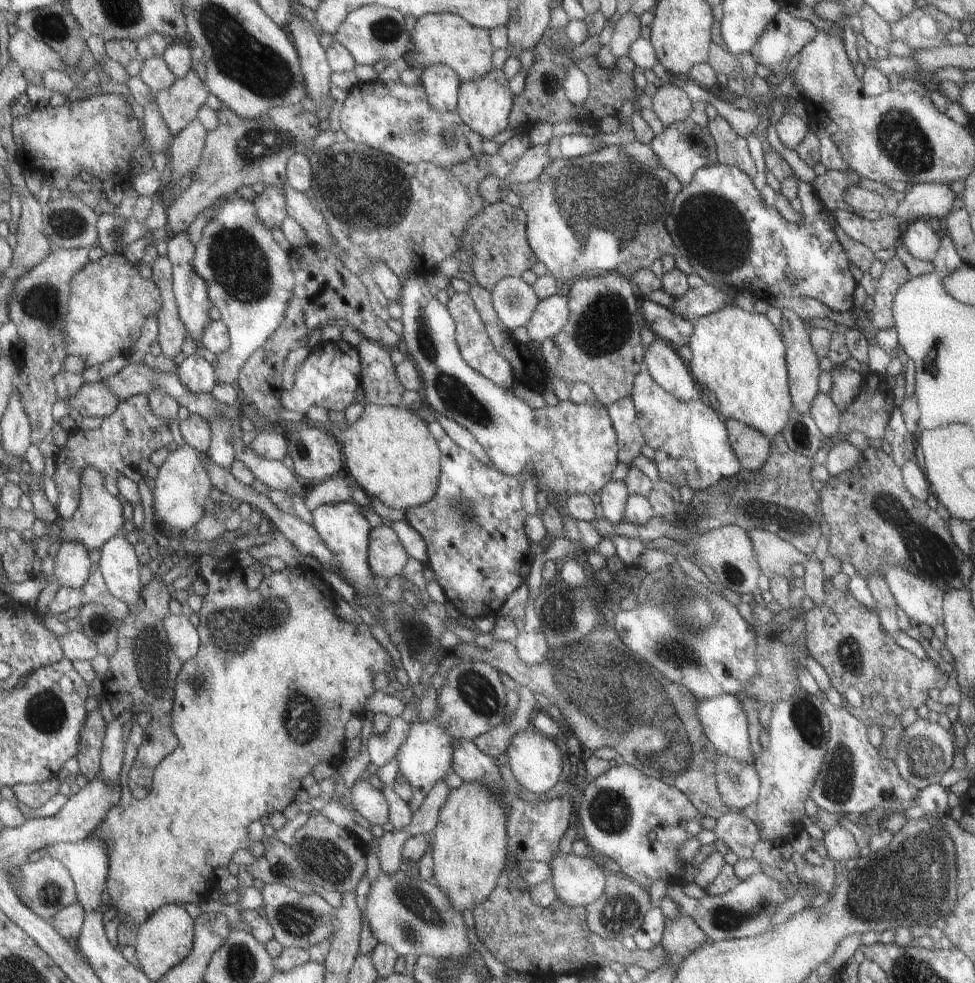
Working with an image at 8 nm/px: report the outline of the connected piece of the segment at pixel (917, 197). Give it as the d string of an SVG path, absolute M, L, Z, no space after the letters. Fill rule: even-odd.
M944 182L918 183L902 198L891 216L900 222L900 230L904 230L913 220L941 219L949 215L956 197L949 184Z

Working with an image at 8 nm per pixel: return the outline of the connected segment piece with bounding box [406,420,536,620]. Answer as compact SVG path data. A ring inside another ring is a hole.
M436 420L430 423L432 434L435 434L440 442L440 448L443 451L443 473L441 476L441 484L439 488L439 493L436 494L434 500L424 504L422 506L416 506L406 512L406 520L419 530L426 538L430 550L430 560L429 566L433 568L433 571L436 574L436 580L441 584L445 589L446 597L450 602L456 602L456 606L460 606L460 610L468 610L468 614L484 614L481 616L472 617L477 619L480 617L486 617L493 615L496 616L501 611L501 608L504 606L505 602L508 602L508 598L512 598L512 594L516 594L516 590L520 590L520 586L524 586L524 583L528 586L528 575L532 574L532 564L536 562L536 554L532 554L532 538L528 538L528 514L524 510L522 503L522 492L524 492L524 483L520 482L520 477L513 475L505 475L499 470L492 468L491 466L486 466L483 462L480 462L480 459L477 459L472 452L464 450L464 447L461 447L459 443L448 434L446 428L442 426L442 422Z

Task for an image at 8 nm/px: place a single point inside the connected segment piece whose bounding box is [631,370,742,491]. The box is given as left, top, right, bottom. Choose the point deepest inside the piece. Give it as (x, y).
(690, 439)

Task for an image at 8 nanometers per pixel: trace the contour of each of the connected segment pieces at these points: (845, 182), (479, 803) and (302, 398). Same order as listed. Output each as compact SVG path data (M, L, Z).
M828 169L828 172L818 175L818 178L811 182L811 185L819 197L819 203L826 207L829 212L843 209L854 213L854 210L845 204L842 194L848 186L860 185L861 183L865 186L867 182L863 182L855 172L839 172L838 170Z
M474 780L456 788L442 808L440 824L432 833L434 836L435 878L440 888L448 894L452 906L463 912L472 910L476 904L486 902L494 892L500 874L506 868L507 858L507 810L502 806L502 796L492 795L486 784Z
M345 340L336 342L321 342L313 348L309 357L300 365L295 373L295 385L290 390L282 392L282 404L284 407L297 411L306 416L310 409L321 406L336 412L346 411L356 404L358 389L364 389L364 362L359 347L353 346Z

